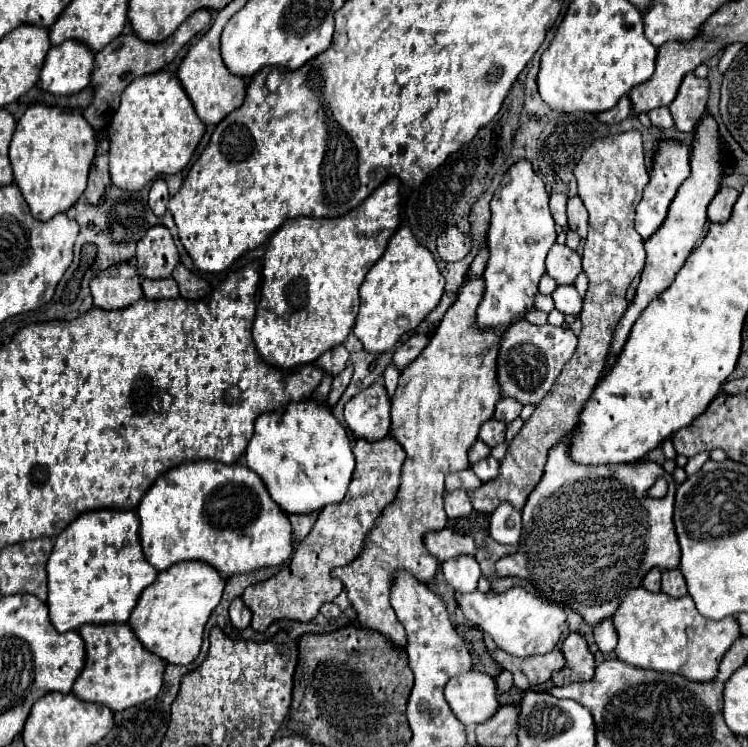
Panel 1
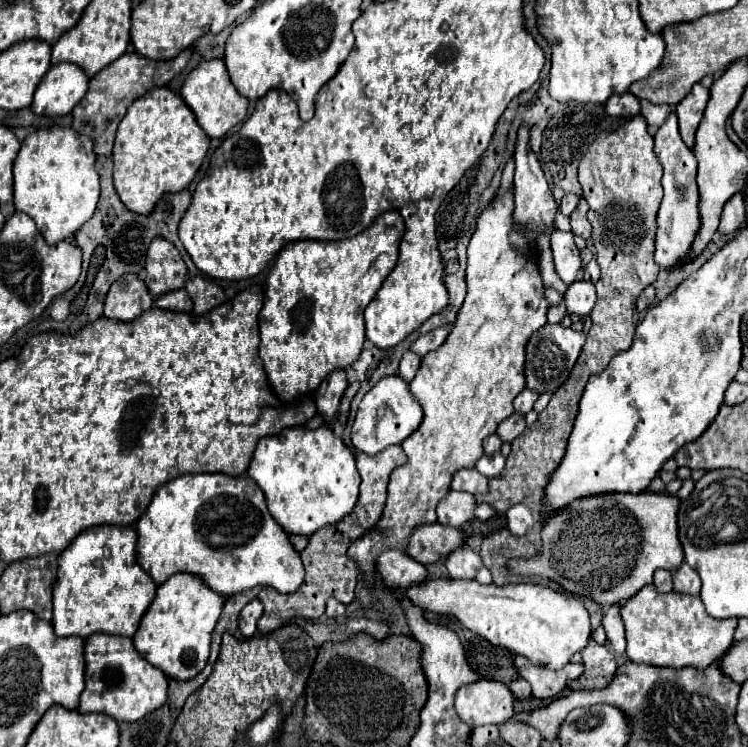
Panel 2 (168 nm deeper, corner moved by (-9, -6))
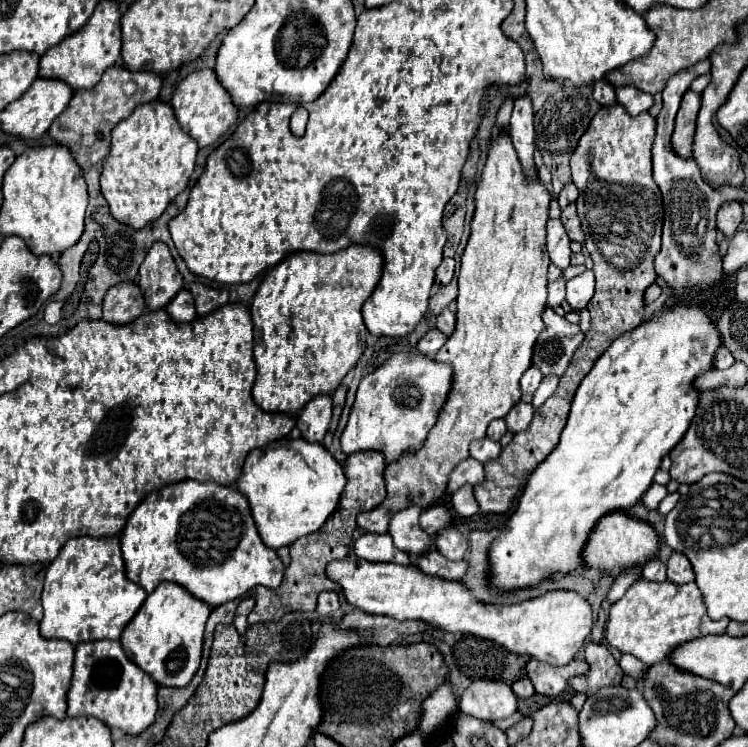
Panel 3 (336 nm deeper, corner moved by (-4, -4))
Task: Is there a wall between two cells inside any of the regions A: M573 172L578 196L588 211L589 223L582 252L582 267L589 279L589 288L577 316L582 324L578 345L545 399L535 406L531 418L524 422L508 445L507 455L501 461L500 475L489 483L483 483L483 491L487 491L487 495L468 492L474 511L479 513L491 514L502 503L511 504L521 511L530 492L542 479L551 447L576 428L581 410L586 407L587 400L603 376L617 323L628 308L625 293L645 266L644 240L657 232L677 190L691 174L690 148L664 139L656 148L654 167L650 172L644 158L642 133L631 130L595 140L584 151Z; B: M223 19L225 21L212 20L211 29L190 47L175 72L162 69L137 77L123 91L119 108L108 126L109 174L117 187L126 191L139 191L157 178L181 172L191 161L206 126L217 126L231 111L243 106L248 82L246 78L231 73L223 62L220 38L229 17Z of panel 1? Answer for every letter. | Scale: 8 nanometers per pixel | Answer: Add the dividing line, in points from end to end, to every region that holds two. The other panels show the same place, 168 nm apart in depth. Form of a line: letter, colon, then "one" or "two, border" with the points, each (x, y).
A: two, border (650, 172), (649, 180), (644, 186), (633, 217), (634, 229), (644, 239)
B: two, border (175, 71), (176, 77), (196, 115), (206, 125)

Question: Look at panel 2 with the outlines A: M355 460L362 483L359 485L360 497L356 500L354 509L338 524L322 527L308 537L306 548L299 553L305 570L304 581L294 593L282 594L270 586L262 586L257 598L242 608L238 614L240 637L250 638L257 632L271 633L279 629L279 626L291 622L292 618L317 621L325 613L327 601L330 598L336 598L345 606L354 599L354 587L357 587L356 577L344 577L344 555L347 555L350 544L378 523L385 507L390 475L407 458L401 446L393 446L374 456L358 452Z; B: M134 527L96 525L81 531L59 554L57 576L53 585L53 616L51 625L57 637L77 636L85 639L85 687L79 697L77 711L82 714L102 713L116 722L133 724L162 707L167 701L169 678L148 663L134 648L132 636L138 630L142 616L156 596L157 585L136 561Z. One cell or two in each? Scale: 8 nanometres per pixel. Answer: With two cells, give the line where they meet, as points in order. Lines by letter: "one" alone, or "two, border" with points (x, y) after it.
A: two, border (257, 597), (263, 607), (262, 613), (256, 622), (257, 631)
B: two, border (130, 638), (128, 636), (96, 632), (85, 639)

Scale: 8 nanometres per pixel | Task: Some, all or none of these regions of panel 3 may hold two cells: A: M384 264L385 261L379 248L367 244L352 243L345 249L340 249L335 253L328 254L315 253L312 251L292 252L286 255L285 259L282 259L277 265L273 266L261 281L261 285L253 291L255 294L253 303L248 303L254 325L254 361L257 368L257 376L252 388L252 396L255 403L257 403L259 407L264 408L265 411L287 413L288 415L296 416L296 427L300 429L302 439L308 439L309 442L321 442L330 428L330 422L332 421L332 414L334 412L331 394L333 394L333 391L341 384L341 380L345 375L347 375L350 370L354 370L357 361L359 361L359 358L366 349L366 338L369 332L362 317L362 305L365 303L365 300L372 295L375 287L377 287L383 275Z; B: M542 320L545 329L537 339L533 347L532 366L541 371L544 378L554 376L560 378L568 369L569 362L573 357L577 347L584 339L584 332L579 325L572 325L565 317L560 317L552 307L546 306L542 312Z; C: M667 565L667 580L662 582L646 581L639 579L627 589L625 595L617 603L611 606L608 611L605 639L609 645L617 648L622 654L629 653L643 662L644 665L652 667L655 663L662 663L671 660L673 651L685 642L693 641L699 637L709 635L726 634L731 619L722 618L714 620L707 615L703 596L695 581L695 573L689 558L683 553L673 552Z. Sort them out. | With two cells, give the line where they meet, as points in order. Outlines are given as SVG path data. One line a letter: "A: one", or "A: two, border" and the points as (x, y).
A: two, border (330, 394), (320, 393), (315, 395), (298, 412), (298, 416)
B: one
C: two, border (667, 580), (678, 584), (689, 581), (693, 582)

